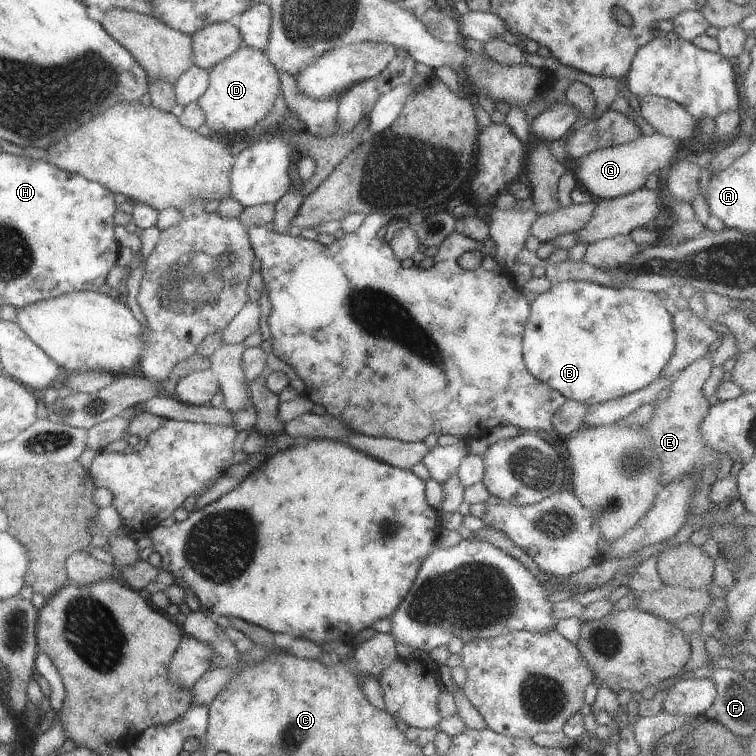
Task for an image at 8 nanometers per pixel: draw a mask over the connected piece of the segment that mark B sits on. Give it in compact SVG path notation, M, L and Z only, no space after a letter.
M564 281L552 285L530 304L521 346L525 370L566 400L587 406L644 388L661 374L675 345L671 315L665 310L661 297L661 294L649 291L601 286L593 282Z

